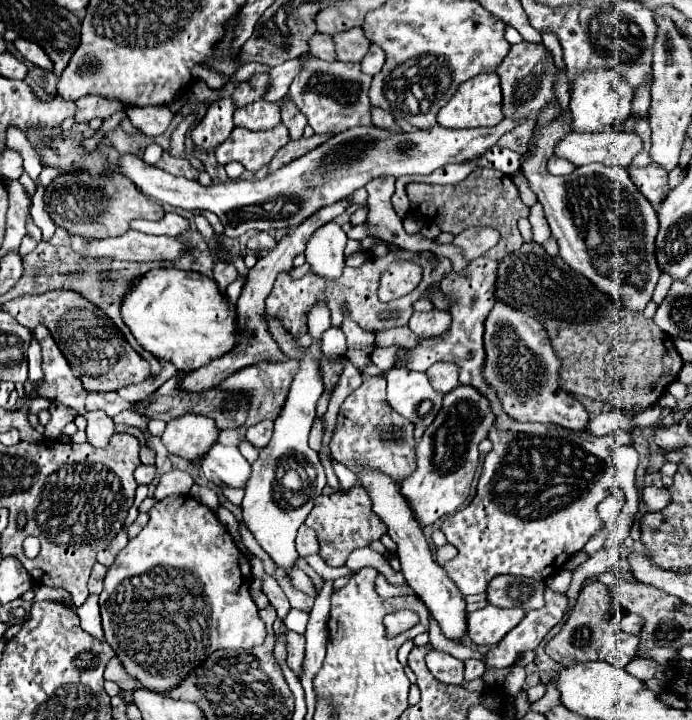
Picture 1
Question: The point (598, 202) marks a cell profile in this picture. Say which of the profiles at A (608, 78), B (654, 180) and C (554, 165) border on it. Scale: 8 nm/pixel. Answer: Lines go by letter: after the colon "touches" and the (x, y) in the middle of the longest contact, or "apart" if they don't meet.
A: touches (571, 122)
B: touches (638, 189)
C: touches (553, 174)

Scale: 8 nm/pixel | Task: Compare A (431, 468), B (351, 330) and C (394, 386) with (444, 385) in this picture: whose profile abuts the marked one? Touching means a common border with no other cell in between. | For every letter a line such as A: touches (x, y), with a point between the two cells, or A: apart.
A: touches (452, 390)
B: apart
C: touches (432, 385)

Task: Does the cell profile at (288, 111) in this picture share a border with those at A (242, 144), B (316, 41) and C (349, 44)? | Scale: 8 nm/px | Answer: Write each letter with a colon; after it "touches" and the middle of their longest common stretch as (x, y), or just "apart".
A: touches (286, 130)
B: apart
C: apart

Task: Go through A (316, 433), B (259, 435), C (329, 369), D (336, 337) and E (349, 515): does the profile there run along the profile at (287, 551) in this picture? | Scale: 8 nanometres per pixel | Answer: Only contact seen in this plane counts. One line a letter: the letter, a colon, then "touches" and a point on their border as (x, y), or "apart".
A: touches (308, 437)
B: touches (270, 437)
C: touches (321, 373)
D: touches (321, 340)
E: touches (311, 508)

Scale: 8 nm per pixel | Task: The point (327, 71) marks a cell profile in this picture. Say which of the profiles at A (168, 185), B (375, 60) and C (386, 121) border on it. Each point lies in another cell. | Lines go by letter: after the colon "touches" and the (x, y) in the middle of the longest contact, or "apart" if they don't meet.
A: touches (355, 126)
B: touches (362, 70)
C: touches (370, 115)

